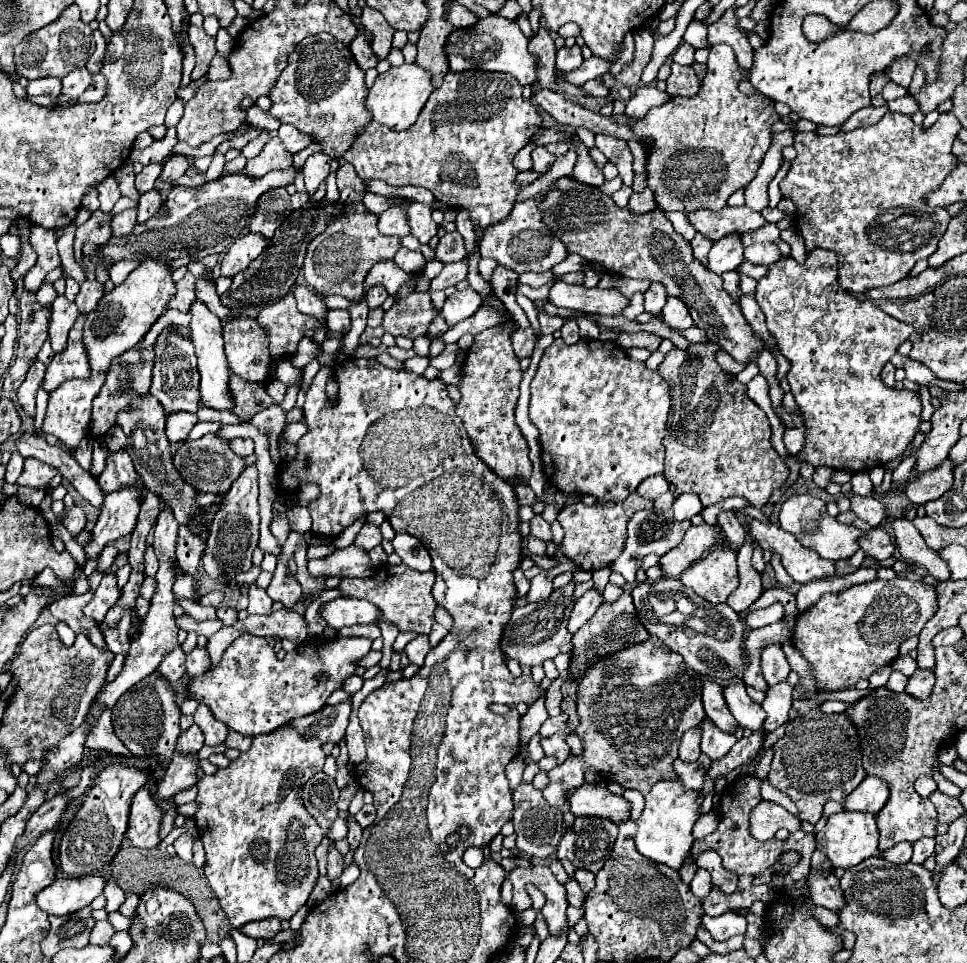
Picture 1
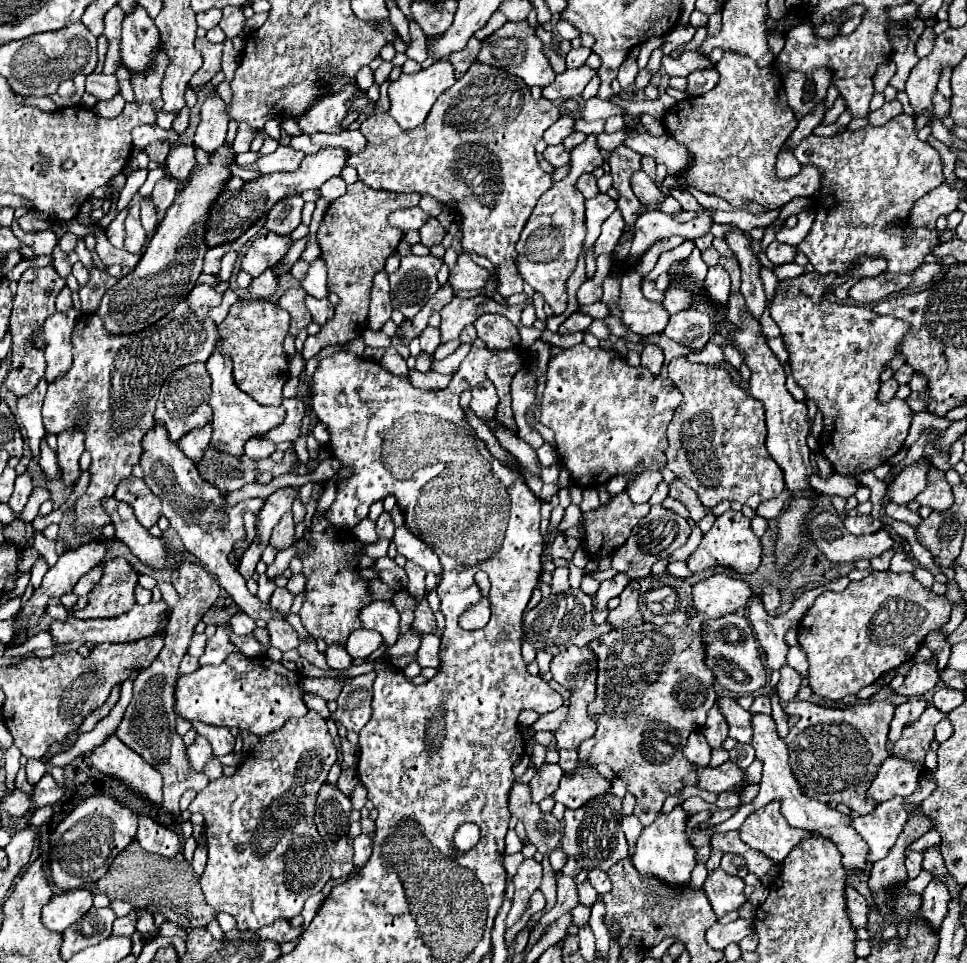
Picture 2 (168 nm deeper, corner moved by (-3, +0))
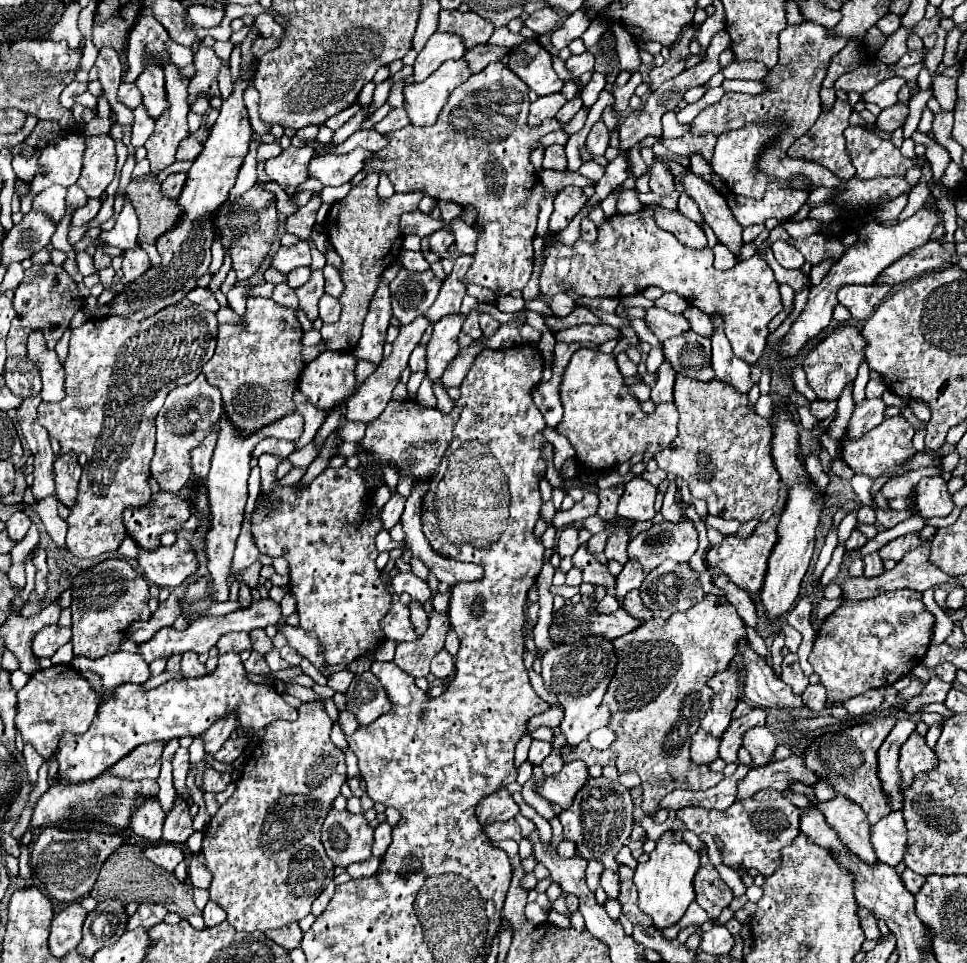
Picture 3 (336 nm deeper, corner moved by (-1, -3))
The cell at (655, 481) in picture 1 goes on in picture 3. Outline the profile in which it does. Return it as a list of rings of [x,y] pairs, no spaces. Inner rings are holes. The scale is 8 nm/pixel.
[[[634,477],[626,483],[624,493],[618,501],[618,515],[634,521],[644,521],[654,517],[654,499],[656,499],[656,487],[648,483],[642,477]]]

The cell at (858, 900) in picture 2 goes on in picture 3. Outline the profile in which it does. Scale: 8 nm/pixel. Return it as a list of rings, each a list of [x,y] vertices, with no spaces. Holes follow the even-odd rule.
[[[860,907],[858,909],[858,917],[860,917],[860,925],[862,925],[862,931],[866,935],[866,939],[878,939],[880,937],[880,931],[878,931],[878,925],[876,925],[876,919],[872,915],[872,911],[868,911],[866,907]]]

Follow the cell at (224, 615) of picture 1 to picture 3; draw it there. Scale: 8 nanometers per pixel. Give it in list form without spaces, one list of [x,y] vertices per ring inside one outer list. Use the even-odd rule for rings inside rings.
[[[252,629],[250,639],[252,639],[252,645],[254,645],[254,651],[258,651],[258,653],[266,653],[266,651],[272,649],[272,641],[264,633],[264,629]]]

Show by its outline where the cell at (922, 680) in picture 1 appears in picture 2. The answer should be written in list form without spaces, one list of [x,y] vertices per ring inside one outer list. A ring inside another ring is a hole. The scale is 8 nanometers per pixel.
[[[912,696],[912,698],[908,698],[908,702],[900,704],[900,706],[896,708],[896,714],[894,714],[892,724],[890,724],[888,744],[892,746],[892,744],[902,736],[902,730],[904,730],[908,724],[916,722],[916,720],[922,716],[924,710],[926,710],[926,702],[922,700],[922,696]]]

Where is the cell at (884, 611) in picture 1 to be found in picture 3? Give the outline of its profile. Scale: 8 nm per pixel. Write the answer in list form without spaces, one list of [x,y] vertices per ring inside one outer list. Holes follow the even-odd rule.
[[[906,587],[884,591],[872,599],[862,599],[862,601],[844,599],[842,605],[834,613],[830,613],[820,625],[808,661],[814,673],[820,677],[820,683],[826,687],[828,701],[846,703],[850,697],[856,697],[868,689],[888,687],[900,677],[910,675],[912,669],[922,663],[930,647],[934,625],[936,625],[936,617],[922,603],[922,593]]]

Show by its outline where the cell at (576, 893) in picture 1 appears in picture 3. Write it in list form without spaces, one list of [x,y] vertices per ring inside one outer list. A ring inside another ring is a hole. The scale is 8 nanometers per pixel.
[[[588,861],[588,869],[586,869],[586,885],[590,891],[596,891],[598,887],[598,879],[600,879],[600,873],[602,873],[602,863],[598,861]]]

